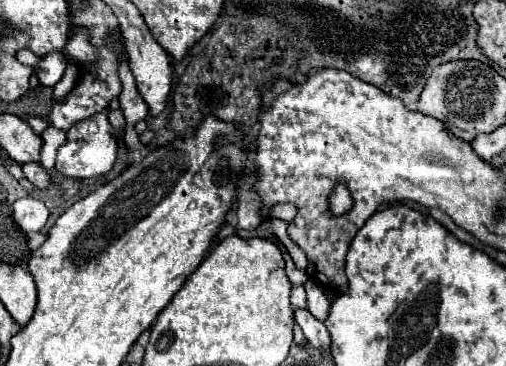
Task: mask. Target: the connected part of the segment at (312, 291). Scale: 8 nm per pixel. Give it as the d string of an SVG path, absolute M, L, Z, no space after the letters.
M311 278L305 282L305 290L307 290L307 310L317 318L317 320L325 320L327 312L329 312L329 300L325 298L323 288L313 282Z

